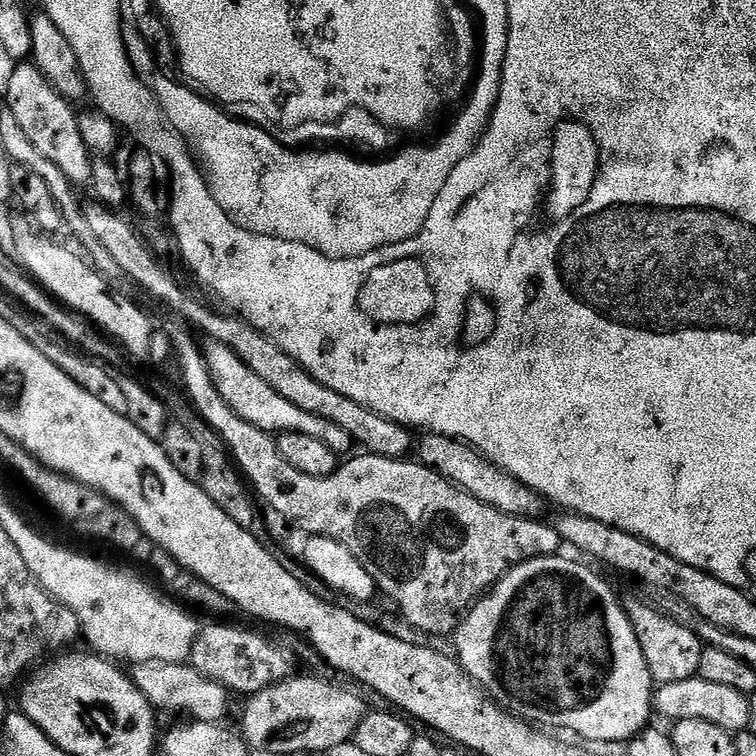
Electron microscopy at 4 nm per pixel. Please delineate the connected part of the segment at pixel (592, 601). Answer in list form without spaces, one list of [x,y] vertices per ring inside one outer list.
[[[557,554],[511,568],[461,620],[454,633],[454,656],[501,708],[533,726],[557,724],[581,736],[576,737],[581,741],[627,742],[649,727],[648,719],[653,719],[654,681],[621,597],[616,597],[615,590],[595,572],[595,567],[576,560]]]

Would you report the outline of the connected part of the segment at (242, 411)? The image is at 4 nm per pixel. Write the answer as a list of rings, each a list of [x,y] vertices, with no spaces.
[[[209,339],[206,344],[208,345],[202,348],[204,363],[212,375],[214,386],[218,386],[218,394],[222,394],[222,398],[230,402],[230,410],[234,410],[238,418],[246,418],[246,422],[258,426],[258,430],[263,432],[297,432],[310,438],[318,438],[318,442],[326,442],[326,446],[330,446],[330,450],[338,454],[353,451],[351,448],[354,448],[354,441],[350,434],[346,434],[346,430],[342,430],[342,426],[326,422],[326,418],[318,418],[318,414],[309,414],[307,410],[294,406],[294,402],[282,398],[282,394],[278,394],[274,386],[262,382],[262,378],[258,378],[258,374],[254,374],[254,370],[250,370],[250,366],[246,366],[246,362],[242,362],[242,358],[238,358],[238,354],[230,346],[214,339]]]

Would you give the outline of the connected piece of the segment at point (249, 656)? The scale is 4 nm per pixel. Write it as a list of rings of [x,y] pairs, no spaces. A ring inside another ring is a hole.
[[[212,622],[209,628],[201,627],[197,631],[190,663],[198,674],[223,684],[229,693],[241,692],[244,698],[279,684],[290,676],[288,656],[282,649],[275,648],[266,637],[256,632],[231,628],[228,622]]]

